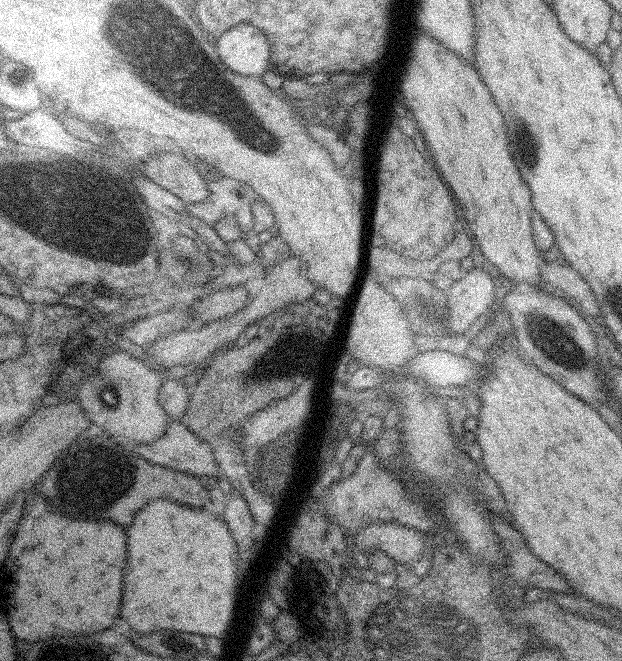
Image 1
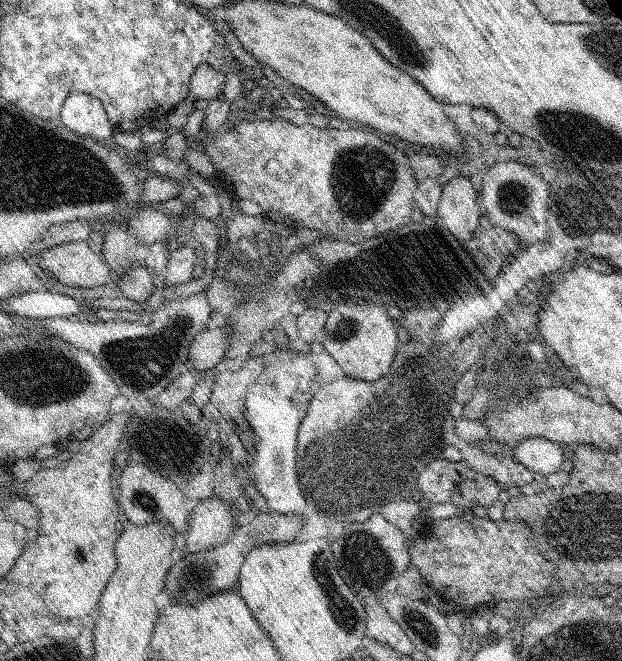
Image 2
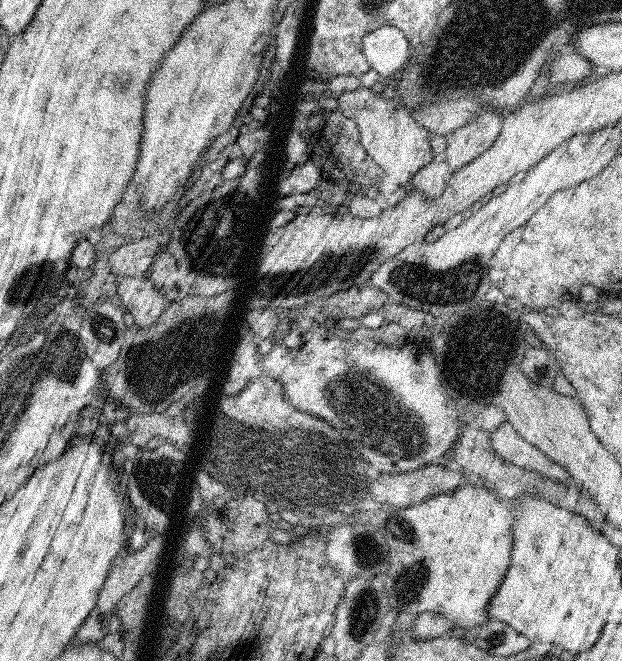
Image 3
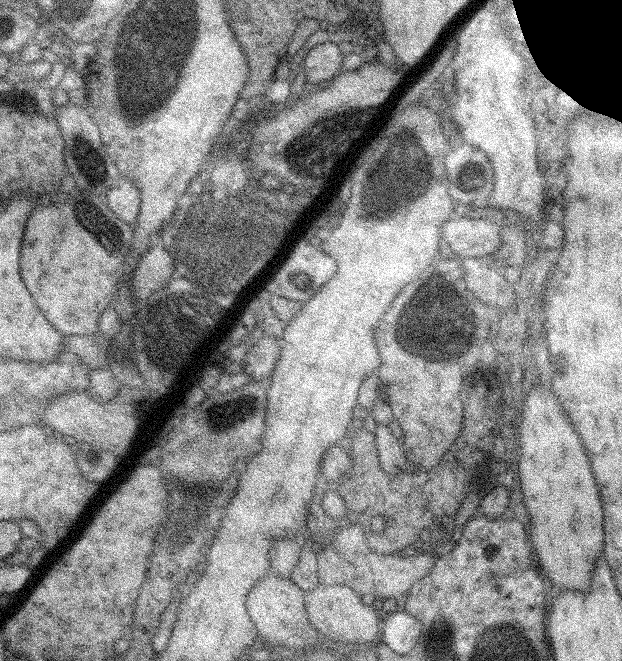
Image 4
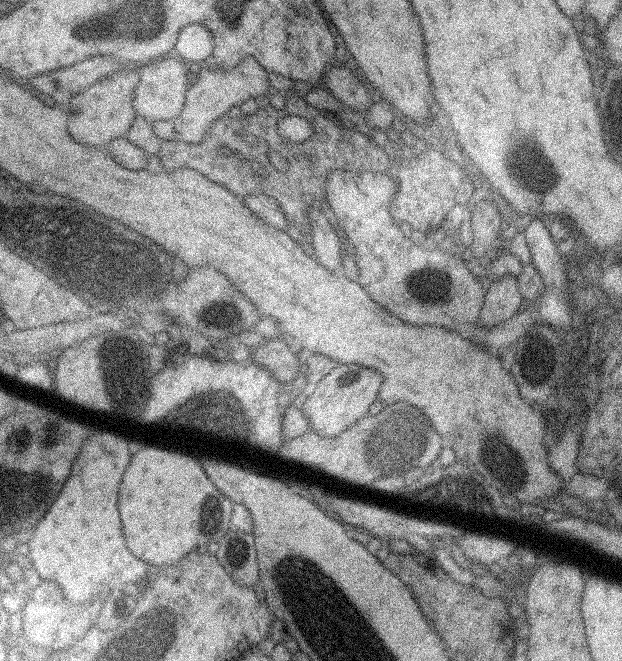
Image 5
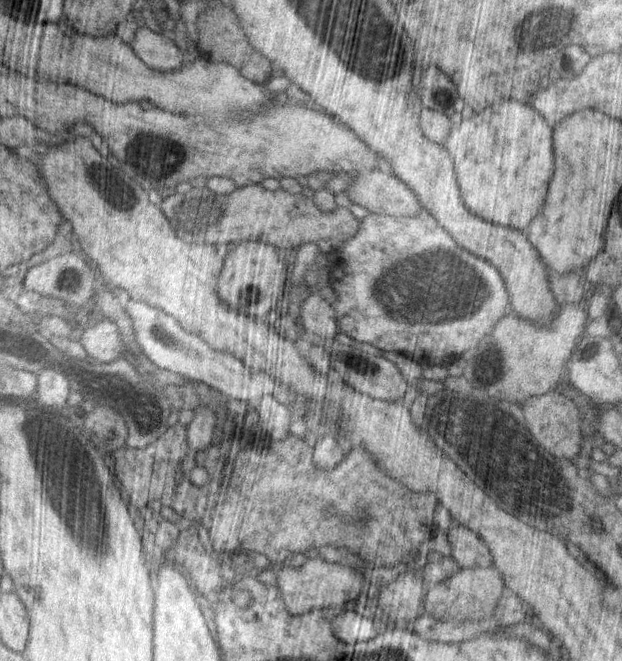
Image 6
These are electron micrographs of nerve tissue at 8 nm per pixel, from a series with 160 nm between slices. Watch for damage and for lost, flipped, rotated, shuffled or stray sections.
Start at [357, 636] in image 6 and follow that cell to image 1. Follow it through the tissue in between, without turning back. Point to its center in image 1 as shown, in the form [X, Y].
[242, 50]

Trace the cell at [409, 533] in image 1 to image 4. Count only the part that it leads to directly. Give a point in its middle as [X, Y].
[323, 63]

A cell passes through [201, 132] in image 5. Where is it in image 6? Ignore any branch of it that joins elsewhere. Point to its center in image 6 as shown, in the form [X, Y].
[319, 584]

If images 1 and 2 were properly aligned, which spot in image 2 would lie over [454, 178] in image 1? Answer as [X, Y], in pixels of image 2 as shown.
[380, 122]

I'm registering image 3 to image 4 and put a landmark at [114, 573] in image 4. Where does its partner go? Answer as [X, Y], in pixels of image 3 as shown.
[585, 221]

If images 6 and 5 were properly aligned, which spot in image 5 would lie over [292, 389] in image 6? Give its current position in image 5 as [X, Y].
[317, 301]

